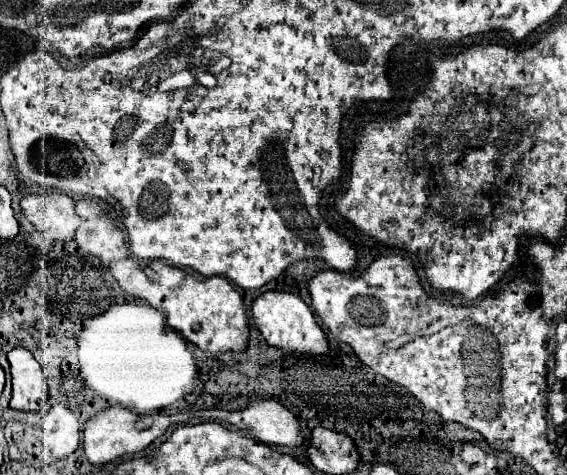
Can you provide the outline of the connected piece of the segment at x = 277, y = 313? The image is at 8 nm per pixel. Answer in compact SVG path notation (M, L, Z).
M279 290L263 292L251 304L251 322L267 340L267 344L281 348L285 354L295 354L295 352L325 354L327 352L327 340L325 340L323 330L315 322L315 316L309 310L309 306L297 294L279 292Z

